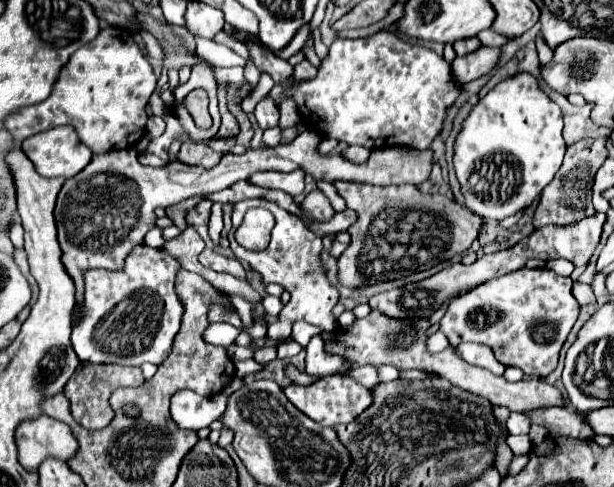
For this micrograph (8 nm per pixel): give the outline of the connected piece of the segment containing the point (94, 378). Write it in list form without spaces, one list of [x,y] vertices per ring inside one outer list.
[[[81,362],[71,380],[67,382],[63,394],[67,396],[71,404],[71,414],[73,418],[85,426],[87,430],[99,430],[105,428],[113,418],[111,418],[111,406],[109,406],[109,396],[121,388],[121,386],[141,386],[145,382],[141,368],[133,366],[117,366],[117,364],[91,364],[91,362]]]

